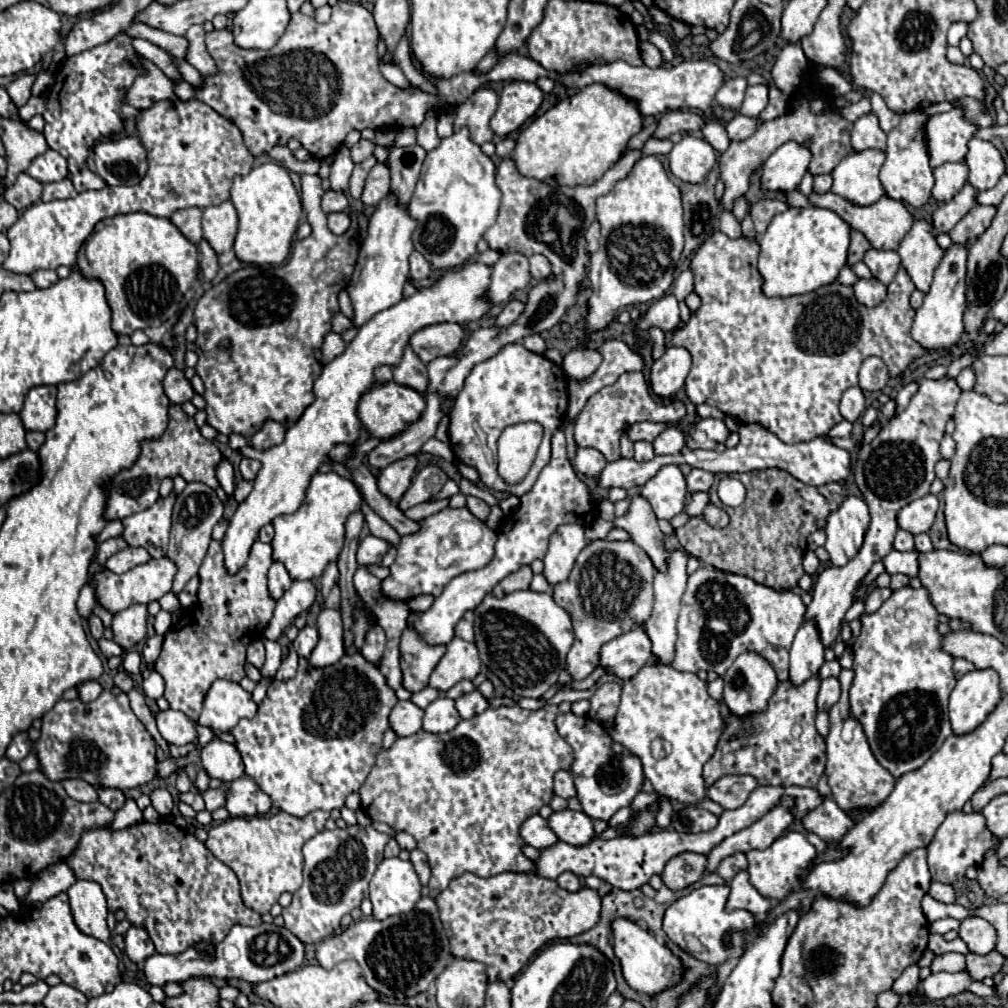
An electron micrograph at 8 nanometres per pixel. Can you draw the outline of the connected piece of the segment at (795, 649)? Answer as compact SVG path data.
M803 619L795 641L791 645L791 667L789 667L789 681L791 683L803 683L811 675L819 671L819 667L825 663L823 659L823 643L819 637L817 623L813 619Z

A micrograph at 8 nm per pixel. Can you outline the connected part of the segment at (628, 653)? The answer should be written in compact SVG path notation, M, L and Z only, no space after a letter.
M641 623L637 629L611 639L601 647L601 665L621 677L631 679L651 659L651 639L647 627Z

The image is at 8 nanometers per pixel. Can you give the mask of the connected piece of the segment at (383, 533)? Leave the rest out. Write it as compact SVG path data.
M364 499L361 511L364 514L365 521L367 521L372 535L387 540L392 545L395 545L396 548L399 547L400 535L395 531L395 529L373 512Z

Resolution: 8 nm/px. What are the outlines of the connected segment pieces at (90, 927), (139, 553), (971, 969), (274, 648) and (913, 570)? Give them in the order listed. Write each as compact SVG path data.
M77 879L69 887L67 895L77 927L85 935L109 943L111 933L107 929L107 901L101 891L101 885L95 881Z
M127 547L127 549L117 551L115 555L111 555L111 557L105 561L103 567L109 569L109 571L113 571L113 573L125 573L125 571L129 571L129 569L141 565L141 563L147 563L149 559L151 559L151 557L149 557L149 553L147 553L143 547L139 547L139 549Z
M987 953L987 955L967 955L967 973L975 981L983 981L985 977L993 977L1001 969L1001 955Z
M261 637L265 649L267 649L267 661L265 661L265 667L261 669L261 675L263 677L273 677L281 665L281 647L277 641L271 641L267 637Z
M891 551L885 559L883 559L883 563L885 563L885 567L887 567L887 573L903 573L903 575L907 575L907 577L917 577L919 575L919 561L917 561L917 557L919 557L919 553L917 551L905 551L905 553L901 553L901 551Z

